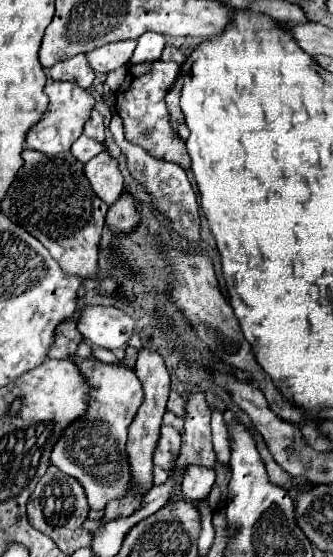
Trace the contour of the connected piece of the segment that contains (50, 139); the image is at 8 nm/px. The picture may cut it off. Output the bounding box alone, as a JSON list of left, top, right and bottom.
[25,81,95,155]

